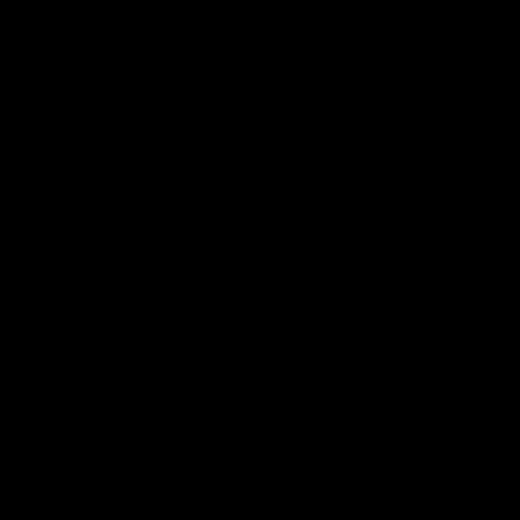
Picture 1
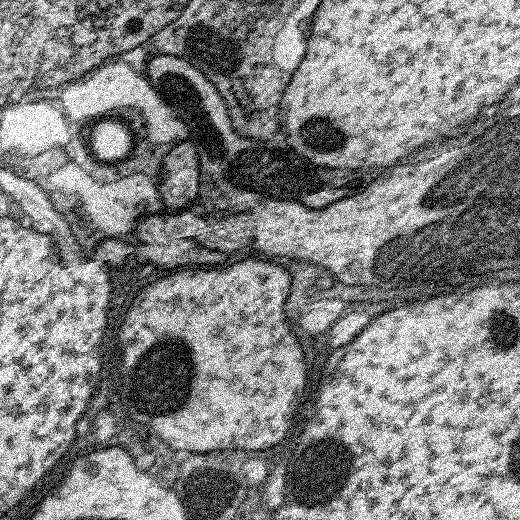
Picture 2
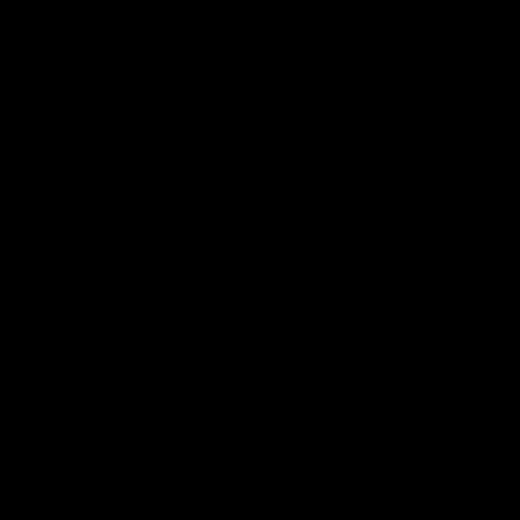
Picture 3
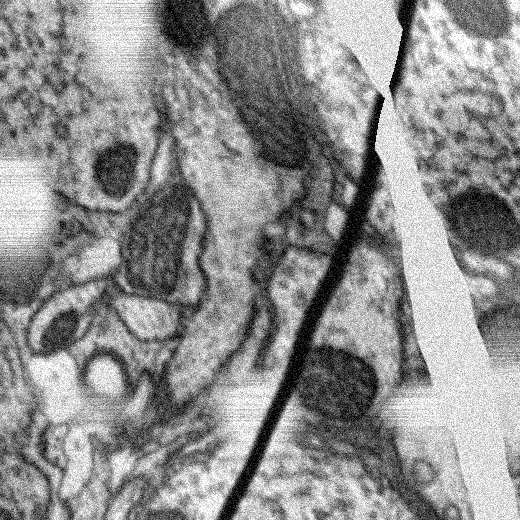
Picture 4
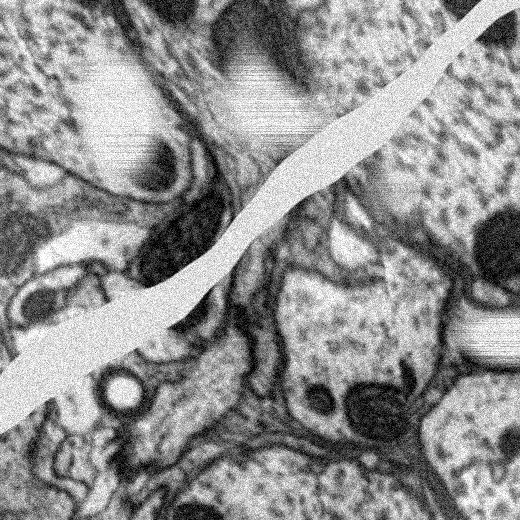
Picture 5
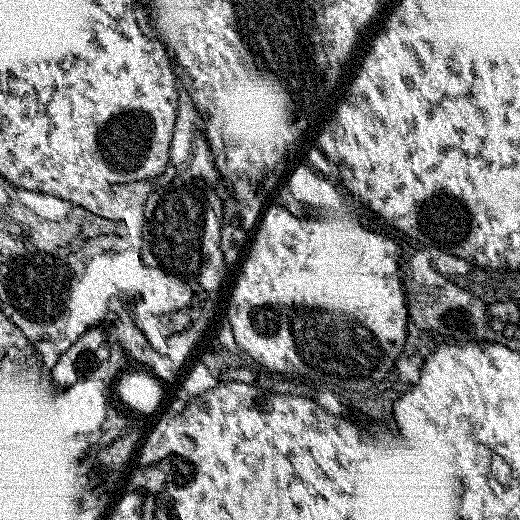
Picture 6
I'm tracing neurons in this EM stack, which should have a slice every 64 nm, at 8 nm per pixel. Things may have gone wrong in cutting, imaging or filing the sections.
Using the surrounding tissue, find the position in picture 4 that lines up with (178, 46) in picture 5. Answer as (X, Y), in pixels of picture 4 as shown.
(180, 41)

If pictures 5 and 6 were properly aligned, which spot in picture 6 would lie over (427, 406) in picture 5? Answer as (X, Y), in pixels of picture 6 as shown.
(404, 390)

